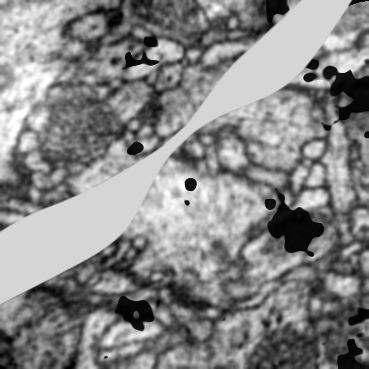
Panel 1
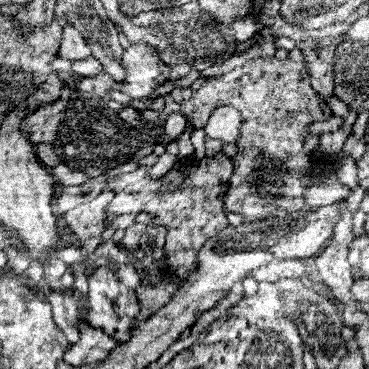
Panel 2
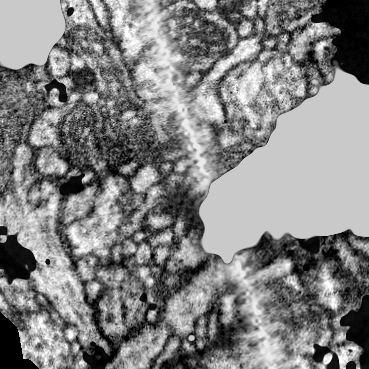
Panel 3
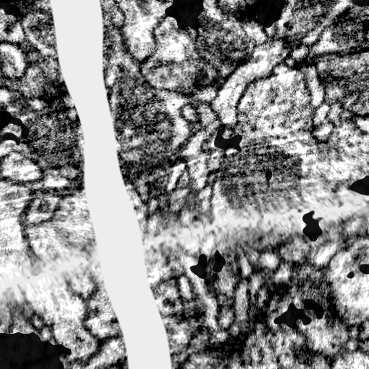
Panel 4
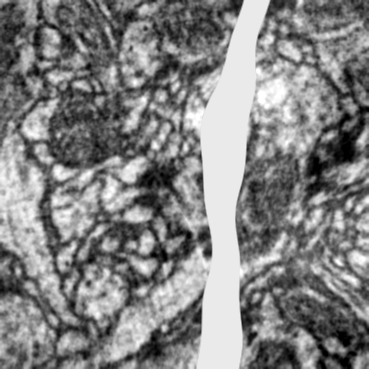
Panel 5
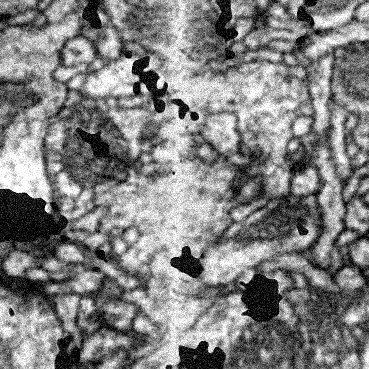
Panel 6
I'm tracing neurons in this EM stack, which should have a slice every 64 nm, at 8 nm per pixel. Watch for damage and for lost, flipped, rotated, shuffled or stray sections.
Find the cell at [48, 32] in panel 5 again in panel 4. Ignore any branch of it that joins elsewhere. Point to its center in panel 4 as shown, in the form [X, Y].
[12, 61]

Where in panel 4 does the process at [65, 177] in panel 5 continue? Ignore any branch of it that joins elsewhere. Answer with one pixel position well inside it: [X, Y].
[56, 183]

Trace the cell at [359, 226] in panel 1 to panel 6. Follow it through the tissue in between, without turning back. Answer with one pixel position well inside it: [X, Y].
[360, 216]

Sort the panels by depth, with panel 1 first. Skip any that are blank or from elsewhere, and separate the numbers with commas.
1, 6, 2, 5, 3, 4

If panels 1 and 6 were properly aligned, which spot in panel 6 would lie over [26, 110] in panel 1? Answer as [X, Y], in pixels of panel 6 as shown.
[45, 129]

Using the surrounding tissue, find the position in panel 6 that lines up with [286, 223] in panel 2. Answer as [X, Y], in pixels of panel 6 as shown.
[282, 216]

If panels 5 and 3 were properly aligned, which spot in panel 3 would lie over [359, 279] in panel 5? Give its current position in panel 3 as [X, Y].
[364, 264]

